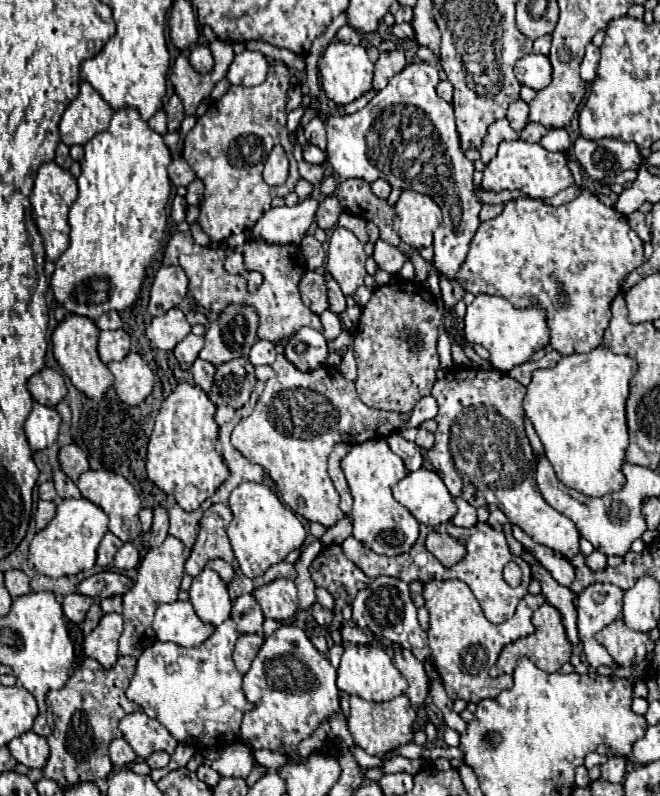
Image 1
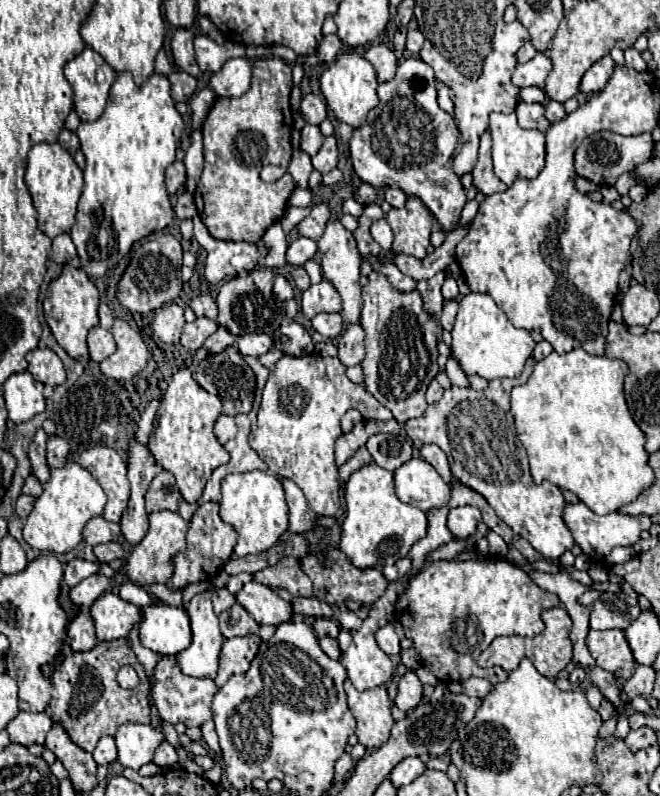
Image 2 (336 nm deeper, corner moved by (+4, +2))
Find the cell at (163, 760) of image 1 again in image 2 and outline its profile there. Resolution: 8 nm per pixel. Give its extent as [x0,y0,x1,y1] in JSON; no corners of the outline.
[154,741,178,767]

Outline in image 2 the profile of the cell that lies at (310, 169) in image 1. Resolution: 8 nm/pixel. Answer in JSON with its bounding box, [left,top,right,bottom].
[312,137,338,175]

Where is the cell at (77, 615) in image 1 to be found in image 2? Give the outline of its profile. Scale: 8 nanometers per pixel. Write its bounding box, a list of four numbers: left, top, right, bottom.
[70,573,110,607]

